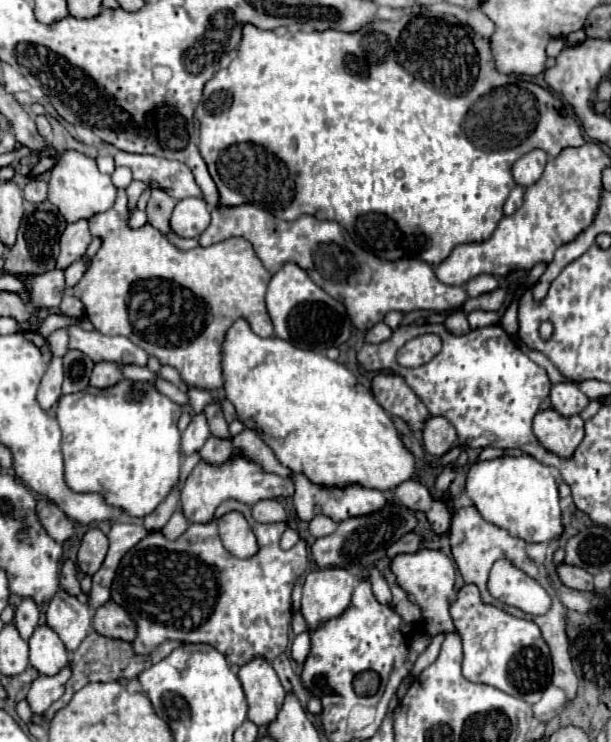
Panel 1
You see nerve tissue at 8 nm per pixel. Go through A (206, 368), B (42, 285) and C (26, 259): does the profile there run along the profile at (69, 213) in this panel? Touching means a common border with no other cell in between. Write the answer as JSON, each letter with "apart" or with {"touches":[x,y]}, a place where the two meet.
{"A":{"touches":[105,210]},"B":"apart","C":{"touches":[58,210]}}

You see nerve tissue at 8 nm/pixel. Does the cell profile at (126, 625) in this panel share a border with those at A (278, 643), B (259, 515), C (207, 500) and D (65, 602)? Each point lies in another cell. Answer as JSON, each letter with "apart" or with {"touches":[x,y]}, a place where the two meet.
{"A":{"touches":[129,617]},"B":"apart","C":"apart","D":{"touches":[91,620]}}

